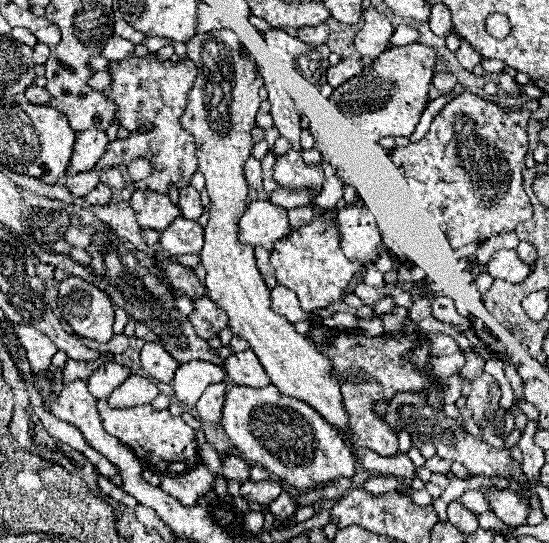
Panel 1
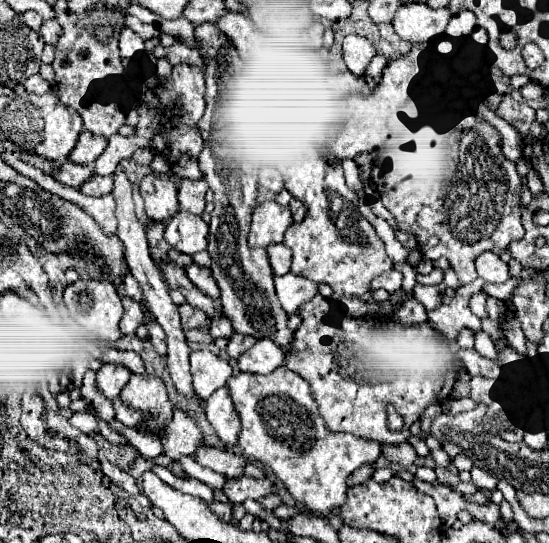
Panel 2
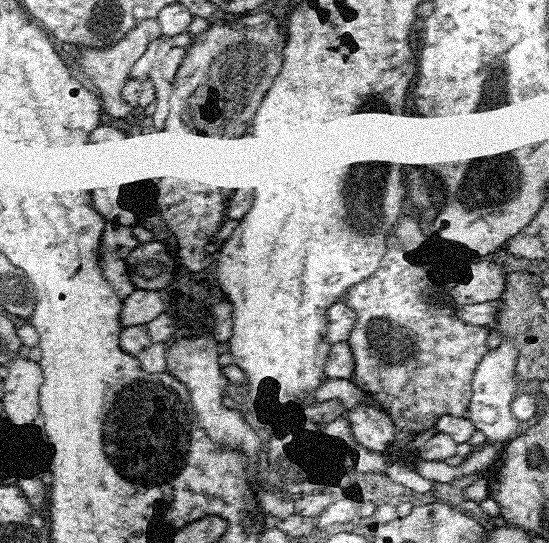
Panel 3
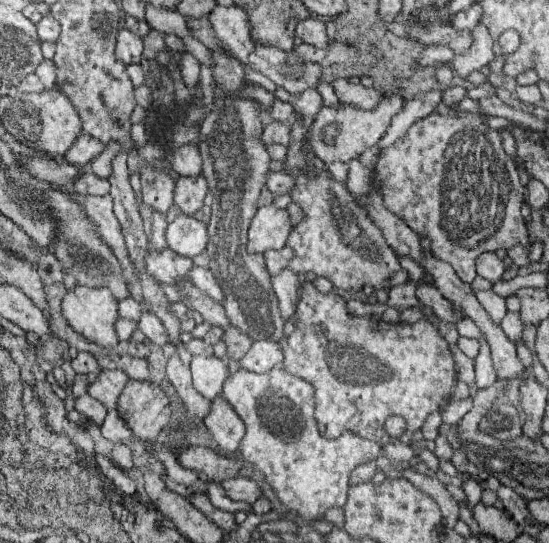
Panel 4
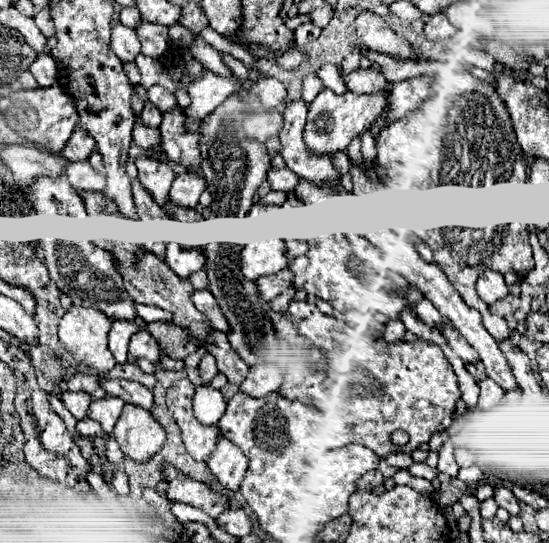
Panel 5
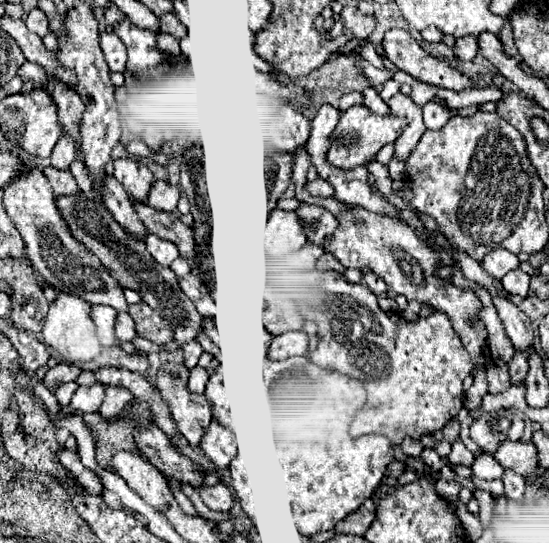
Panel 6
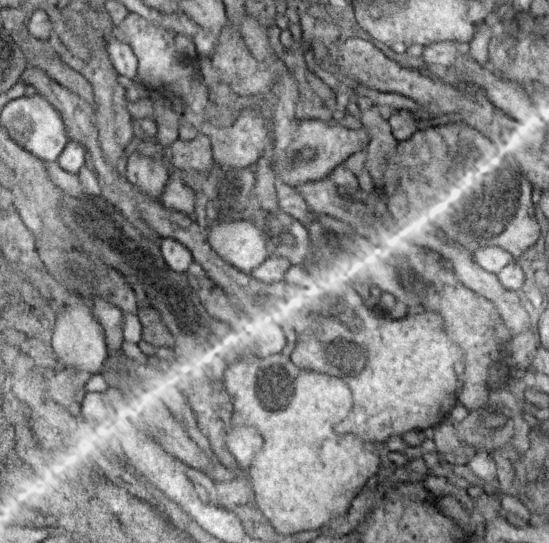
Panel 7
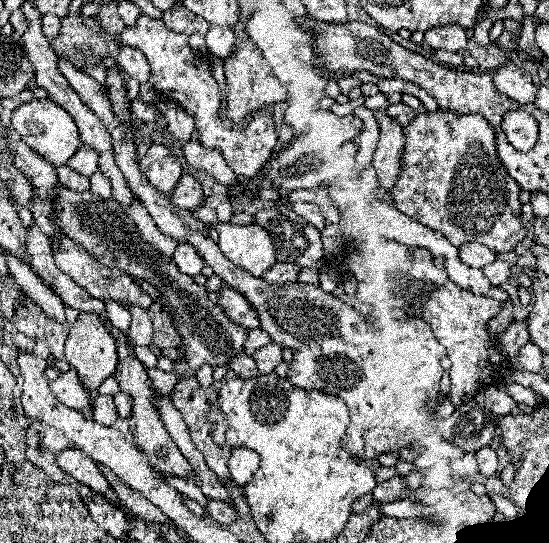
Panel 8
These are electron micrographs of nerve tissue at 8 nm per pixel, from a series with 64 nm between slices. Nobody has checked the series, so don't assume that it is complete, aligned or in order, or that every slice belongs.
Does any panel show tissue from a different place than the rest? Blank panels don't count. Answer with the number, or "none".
3

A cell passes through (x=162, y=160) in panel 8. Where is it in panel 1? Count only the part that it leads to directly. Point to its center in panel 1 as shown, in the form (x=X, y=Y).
(x=156, y=212)

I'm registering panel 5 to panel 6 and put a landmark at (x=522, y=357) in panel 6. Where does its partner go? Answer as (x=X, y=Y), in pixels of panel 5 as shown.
(x=518, y=381)

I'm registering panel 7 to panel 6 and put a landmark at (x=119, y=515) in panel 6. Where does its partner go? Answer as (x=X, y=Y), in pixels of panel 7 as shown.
(x=145, y=506)

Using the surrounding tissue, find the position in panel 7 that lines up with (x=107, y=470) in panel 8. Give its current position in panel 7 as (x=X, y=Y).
(x=110, y=453)

